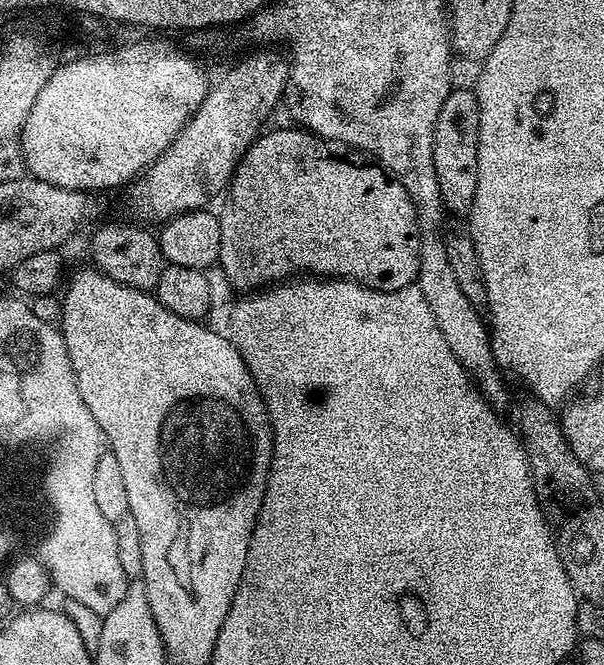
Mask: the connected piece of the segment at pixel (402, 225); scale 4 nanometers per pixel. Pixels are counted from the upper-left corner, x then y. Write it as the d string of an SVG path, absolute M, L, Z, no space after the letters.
M299 126L280 128L277 132L265 131L246 150L246 154L236 165L231 181L226 189L228 205L220 216L220 259L219 267L224 267L228 280L240 290L260 290L273 282L295 277L297 274L315 274L320 278L343 278L355 280L368 288L377 288L383 292L405 288L413 283L418 274L420 261L420 229L416 227L416 211L406 194L406 190L393 180L379 164L373 162L365 153L351 148L349 144L339 144L333 140L323 140Z

